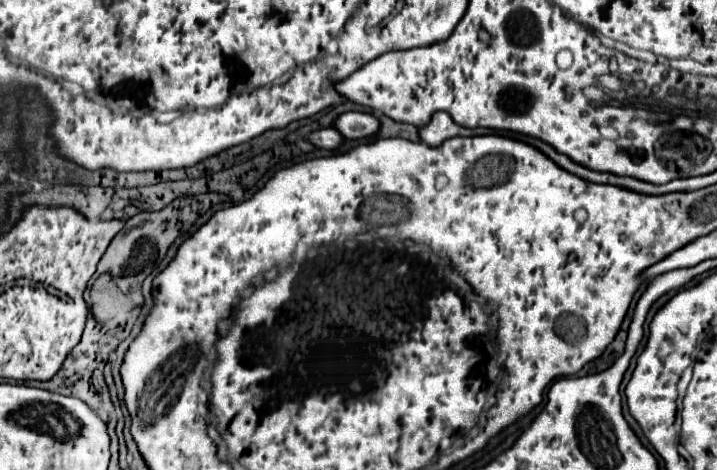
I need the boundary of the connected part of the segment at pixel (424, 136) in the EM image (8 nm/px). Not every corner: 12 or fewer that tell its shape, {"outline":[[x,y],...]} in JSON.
{"outline":[[434,113],[420,139],[438,147],[450,137],[474,135],[448,113]]}

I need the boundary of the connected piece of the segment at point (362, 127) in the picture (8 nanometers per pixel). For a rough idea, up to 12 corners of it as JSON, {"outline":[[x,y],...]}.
{"outline":[[344,113],[334,127],[346,139],[364,139],[380,129],[370,113]]}

